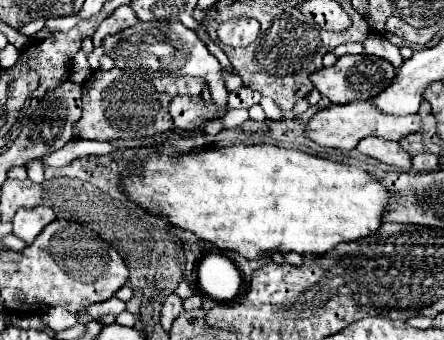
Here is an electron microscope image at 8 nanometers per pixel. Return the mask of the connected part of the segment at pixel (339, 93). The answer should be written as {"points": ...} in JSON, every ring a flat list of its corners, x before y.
{"points":[[358,54,358,56,342,56,336,60,334,66,314,72,312,84,322,96,330,98,332,104,350,104,374,98,392,82,392,78,396,78,396,68,390,62,384,62,384,58,376,58,370,54]]}

